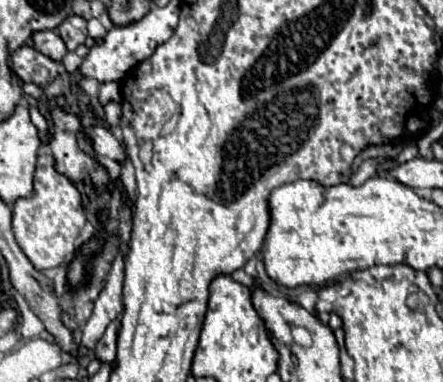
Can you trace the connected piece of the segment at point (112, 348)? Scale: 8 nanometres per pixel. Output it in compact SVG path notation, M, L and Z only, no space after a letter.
M112 322L96 346L96 358L100 362L112 362L116 358L116 334L118 334L118 324Z

